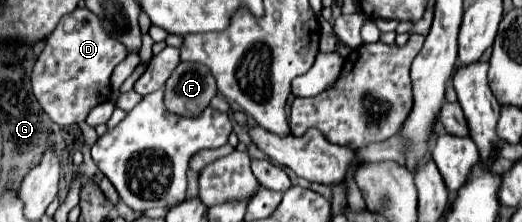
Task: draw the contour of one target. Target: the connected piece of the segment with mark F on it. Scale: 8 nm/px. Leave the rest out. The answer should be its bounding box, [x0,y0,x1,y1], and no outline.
[165,63,217,117]

